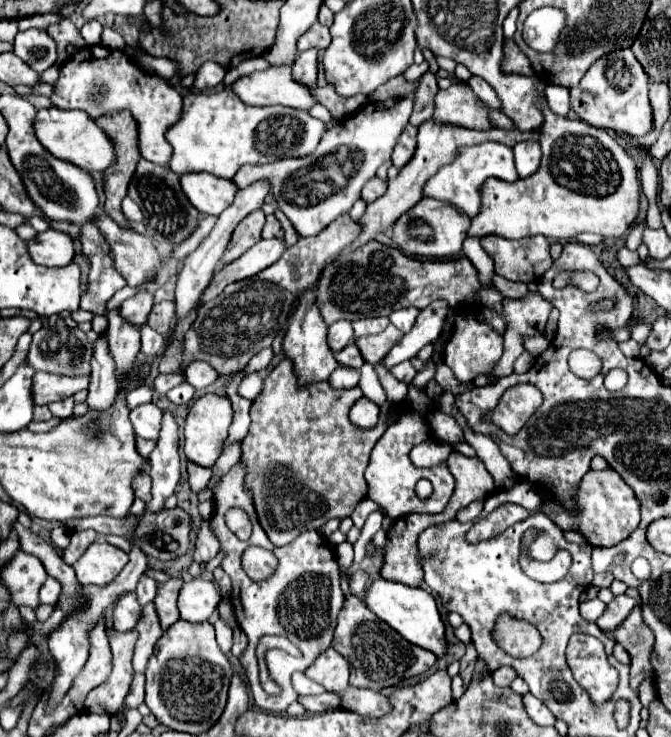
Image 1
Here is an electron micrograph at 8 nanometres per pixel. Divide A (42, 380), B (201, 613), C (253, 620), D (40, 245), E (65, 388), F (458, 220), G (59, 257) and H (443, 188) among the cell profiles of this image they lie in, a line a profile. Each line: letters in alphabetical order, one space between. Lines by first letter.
A E
B
C
D G
F
H

